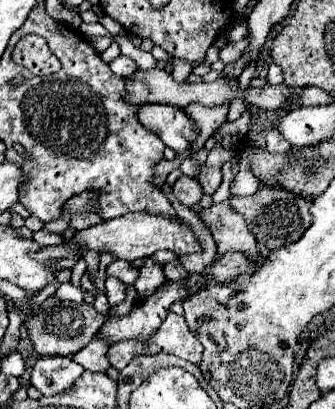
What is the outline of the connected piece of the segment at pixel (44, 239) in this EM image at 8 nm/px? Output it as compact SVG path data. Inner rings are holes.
M43 230L35 232L33 238L35 238L35 242L41 244L41 246L53 246L53 244L61 244L61 242L63 242L63 238L61 238L59 234L49 234L49 232L43 232Z

